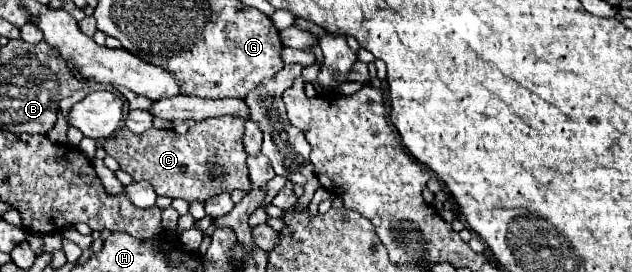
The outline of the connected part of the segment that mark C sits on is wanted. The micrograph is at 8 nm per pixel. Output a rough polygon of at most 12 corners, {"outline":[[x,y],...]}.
{"outline":[[244,120],[118,128],[104,150],[158,196],[250,190]]}

